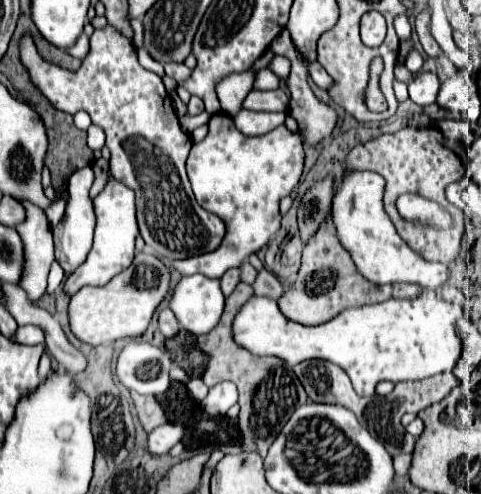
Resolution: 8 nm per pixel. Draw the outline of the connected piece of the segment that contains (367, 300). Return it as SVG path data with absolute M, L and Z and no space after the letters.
M331 216L327 224L321 226L321 230L309 240L309 244L303 248L301 268L297 272L297 280L283 292L283 296L277 300L277 306L287 316L287 320L293 320L297 324L315 326L331 320L339 312L353 308L353 306L365 306L365 304L379 304L391 298L411 298L409 292L401 290L403 284L389 284L389 286L375 286L367 282L357 270L349 256L349 252L339 244L333 232Z

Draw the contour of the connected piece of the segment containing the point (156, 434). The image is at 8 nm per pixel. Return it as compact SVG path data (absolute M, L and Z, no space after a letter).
M163 424L157 426L147 434L147 450L151 454L167 454L173 444L177 444L183 438L183 428L175 424Z

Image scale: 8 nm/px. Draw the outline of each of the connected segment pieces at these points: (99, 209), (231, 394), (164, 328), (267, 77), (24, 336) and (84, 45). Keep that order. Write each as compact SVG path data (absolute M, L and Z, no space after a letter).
M115 178L109 180L107 188L93 200L97 226L95 226L95 240L93 246L85 258L85 262L63 280L63 292L75 294L77 288L83 286L103 286L113 276L123 272L131 262L135 254L135 238L139 234L137 220L135 220L135 194Z
M219 382L209 388L209 394L203 400L203 410L211 418L225 416L225 412L237 404L237 386L233 382Z
M165 304L157 306L157 320L159 320L159 332L161 332L165 338L173 338L173 336L181 330L181 326L179 326L179 322L175 320L173 312L171 312Z
M267 68L259 70L255 76L255 88L257 90L275 90L275 88L279 88L279 84L281 84L281 80Z
M21 326L13 338L19 344L43 344L45 342L43 330L39 330L39 326Z
M83 32L83 34L77 38L77 42L75 42L73 46L69 46L69 50L65 50L65 52L69 52L69 54L75 56L75 58L85 58L87 52L89 52L89 36Z

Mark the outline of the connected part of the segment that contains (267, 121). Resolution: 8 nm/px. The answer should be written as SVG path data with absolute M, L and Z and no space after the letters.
M241 110L237 116L233 116L235 126L239 132L247 136L259 136L265 134L285 122L283 112L253 112L253 110Z

